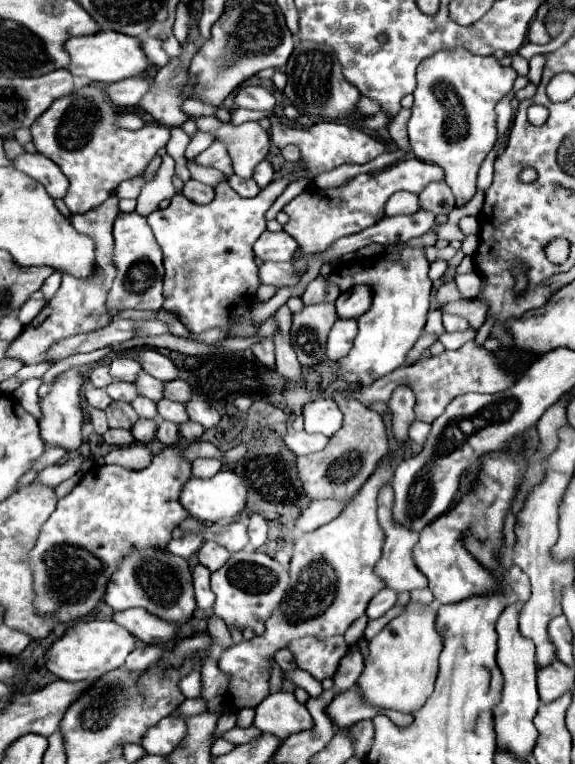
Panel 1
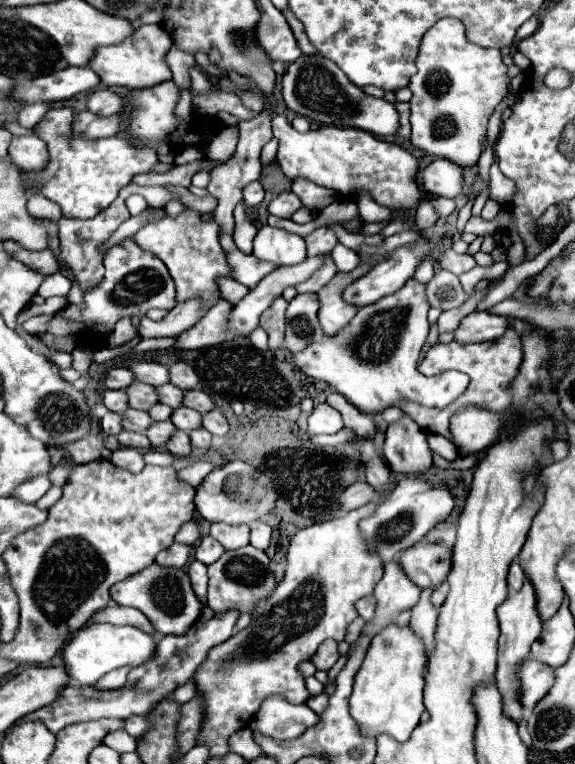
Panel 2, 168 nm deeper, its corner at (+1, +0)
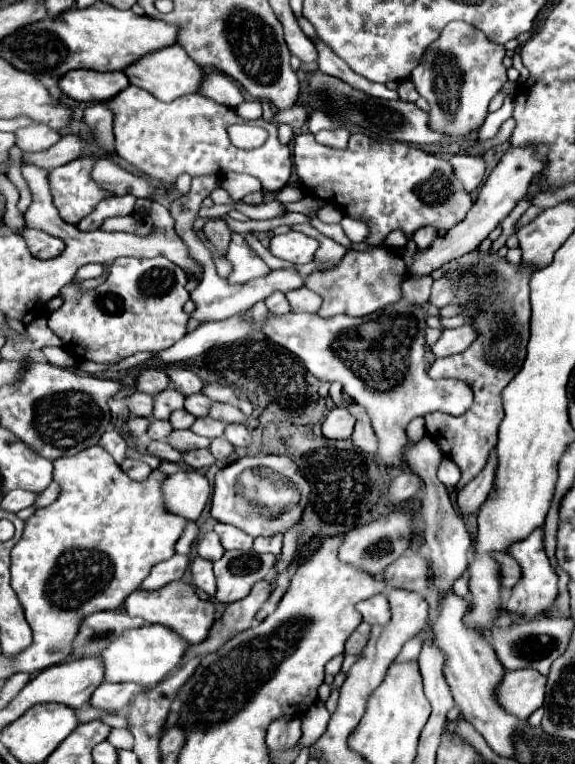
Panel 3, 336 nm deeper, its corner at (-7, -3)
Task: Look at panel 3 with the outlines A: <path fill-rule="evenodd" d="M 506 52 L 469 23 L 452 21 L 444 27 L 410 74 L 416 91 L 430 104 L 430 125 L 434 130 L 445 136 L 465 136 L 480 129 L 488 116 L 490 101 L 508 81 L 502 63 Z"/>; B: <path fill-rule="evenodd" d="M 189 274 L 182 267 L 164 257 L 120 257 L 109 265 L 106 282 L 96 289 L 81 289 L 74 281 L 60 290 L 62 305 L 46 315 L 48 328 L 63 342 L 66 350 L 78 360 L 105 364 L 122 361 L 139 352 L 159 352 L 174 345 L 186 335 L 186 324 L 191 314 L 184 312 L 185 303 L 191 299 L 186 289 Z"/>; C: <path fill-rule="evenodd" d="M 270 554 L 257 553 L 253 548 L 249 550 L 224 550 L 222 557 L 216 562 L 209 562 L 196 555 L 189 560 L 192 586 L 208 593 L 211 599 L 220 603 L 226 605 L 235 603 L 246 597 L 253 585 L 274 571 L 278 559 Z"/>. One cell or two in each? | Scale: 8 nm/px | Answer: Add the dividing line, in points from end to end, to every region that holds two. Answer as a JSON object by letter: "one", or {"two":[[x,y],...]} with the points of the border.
{"A":"one","B":"one","C":{"two":[[213,562],[212,572],[216,586],[214,598]]}}

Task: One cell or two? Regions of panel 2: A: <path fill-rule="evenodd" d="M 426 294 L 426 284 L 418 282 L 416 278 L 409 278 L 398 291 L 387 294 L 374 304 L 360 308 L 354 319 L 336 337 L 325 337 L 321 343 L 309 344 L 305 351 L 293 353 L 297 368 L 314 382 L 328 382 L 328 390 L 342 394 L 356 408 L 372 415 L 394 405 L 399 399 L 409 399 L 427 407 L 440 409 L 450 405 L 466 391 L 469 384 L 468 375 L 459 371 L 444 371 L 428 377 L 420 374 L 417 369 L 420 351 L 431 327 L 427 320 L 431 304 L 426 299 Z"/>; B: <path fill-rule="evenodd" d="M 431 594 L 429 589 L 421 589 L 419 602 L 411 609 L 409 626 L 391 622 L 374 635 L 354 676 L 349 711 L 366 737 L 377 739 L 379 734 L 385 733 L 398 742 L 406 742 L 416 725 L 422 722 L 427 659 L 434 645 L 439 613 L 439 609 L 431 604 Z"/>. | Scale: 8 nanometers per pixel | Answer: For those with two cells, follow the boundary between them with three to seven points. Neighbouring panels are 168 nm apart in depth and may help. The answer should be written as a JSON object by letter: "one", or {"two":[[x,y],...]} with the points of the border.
{"A":"one","B":{"two":[[408,627],[423,641],[425,650],[428,653]]}}

